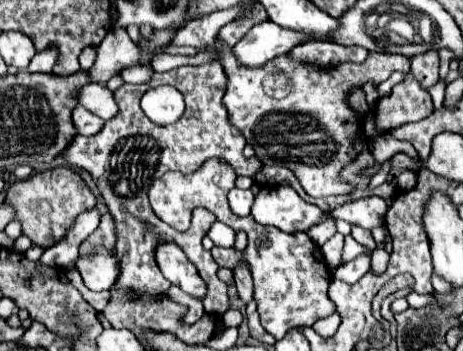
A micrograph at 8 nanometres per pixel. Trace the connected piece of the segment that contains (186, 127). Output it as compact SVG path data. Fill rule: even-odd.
M215 60L203 66L179 66L169 72L157 72L151 78L151 86L171 84L185 96L185 114L169 126L157 126L153 124L141 110L139 100L143 92L147 90L145 84L123 84L119 90L115 90L115 102L119 106L119 112L103 124L103 128L95 136L75 136L69 146L63 150L61 158L69 166L83 168L91 174L91 178L97 184L99 194L103 196L109 214L115 220L115 254L119 256L119 276L115 282L115 288L129 290L131 294L149 294L159 296L169 290L169 282L163 280L163 274L155 262L155 248L161 240L169 240L177 244L185 256L197 266L201 278L207 282L207 296L203 298L203 306L207 314L223 314L229 308L227 298L227 286L217 278L217 262L213 260L211 252L201 246L203 236L207 234L209 226L215 222L215 216L205 208L193 210L191 228L185 232L177 232L169 224L165 224L161 218L155 216L149 200L147 190L153 180L157 180L161 174L169 170L179 170L183 174L195 172L205 160L209 158L223 158L227 164L237 170L241 176L255 178L261 170L261 162L253 158L243 156L245 138L235 126L227 120L227 110L221 102L227 86L227 74L223 66ZM139 222L151 222L155 226L153 232L143 232Z

